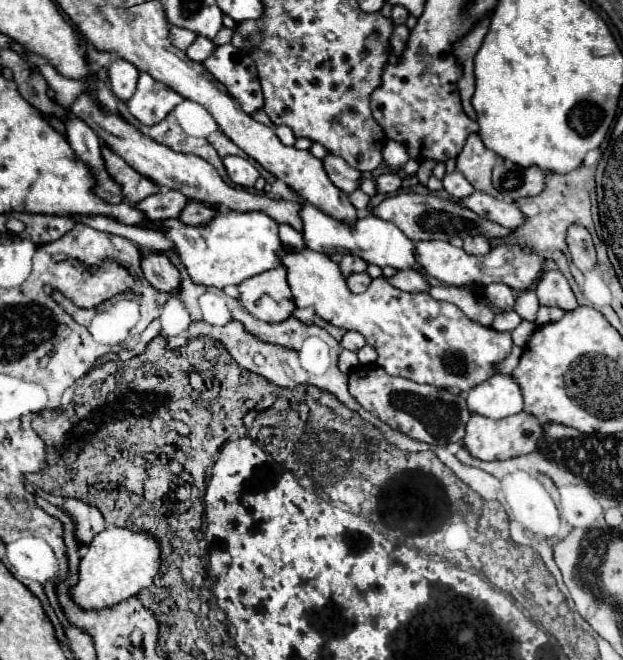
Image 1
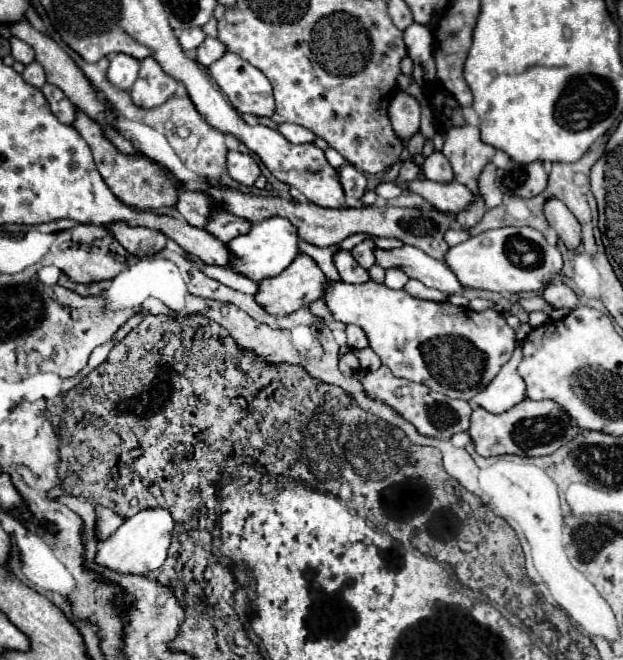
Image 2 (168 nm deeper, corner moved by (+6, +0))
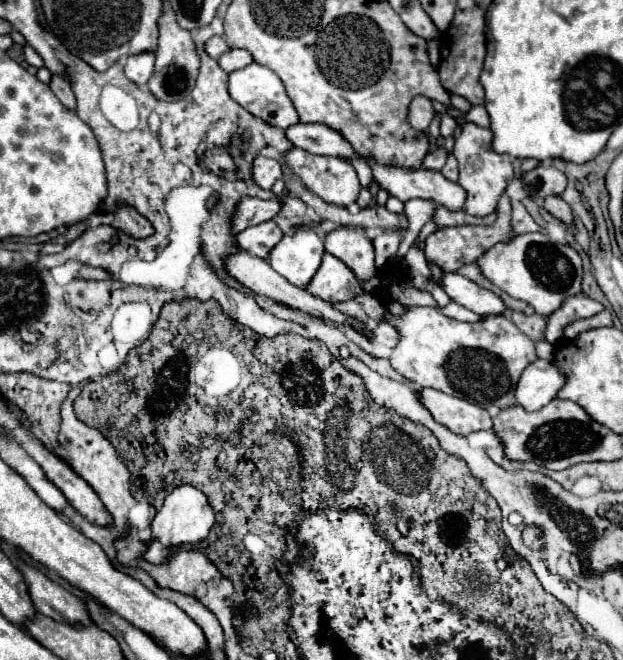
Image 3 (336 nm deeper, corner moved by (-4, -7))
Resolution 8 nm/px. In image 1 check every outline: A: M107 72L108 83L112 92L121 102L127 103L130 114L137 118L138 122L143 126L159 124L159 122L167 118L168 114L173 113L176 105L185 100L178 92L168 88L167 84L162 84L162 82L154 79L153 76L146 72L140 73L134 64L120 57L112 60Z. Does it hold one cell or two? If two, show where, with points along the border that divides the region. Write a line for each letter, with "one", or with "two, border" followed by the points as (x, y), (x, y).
A: two, border (141, 73), (138, 76), (135, 91), (127, 102)

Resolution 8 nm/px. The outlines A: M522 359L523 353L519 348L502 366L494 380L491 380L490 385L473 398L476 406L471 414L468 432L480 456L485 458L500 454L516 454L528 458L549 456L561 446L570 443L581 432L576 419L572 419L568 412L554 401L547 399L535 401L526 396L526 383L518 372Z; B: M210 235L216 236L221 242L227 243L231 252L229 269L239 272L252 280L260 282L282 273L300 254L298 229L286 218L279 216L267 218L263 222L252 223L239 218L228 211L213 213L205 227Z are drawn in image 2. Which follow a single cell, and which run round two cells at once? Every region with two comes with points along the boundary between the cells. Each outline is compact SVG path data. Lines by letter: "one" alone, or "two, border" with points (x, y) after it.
A: two, border (526, 397), (500, 413), (493, 413), (483, 407), (476, 406)
B: two, border (253, 223), (248, 232), (235, 236), (226, 242)

